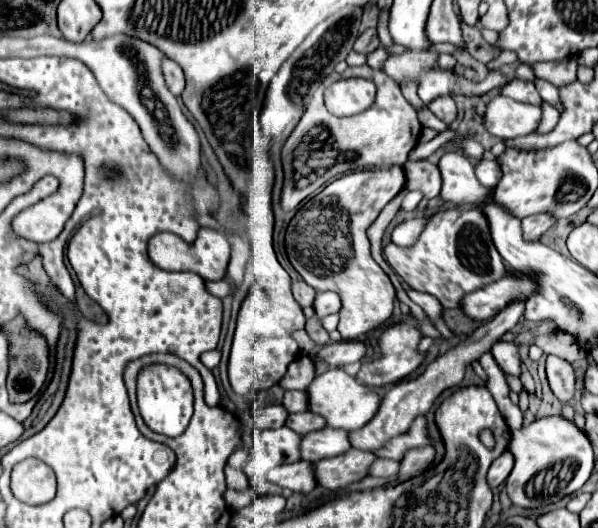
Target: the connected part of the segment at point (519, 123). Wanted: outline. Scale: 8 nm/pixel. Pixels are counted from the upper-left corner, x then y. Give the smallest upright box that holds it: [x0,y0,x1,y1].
[484,96,542,140]

